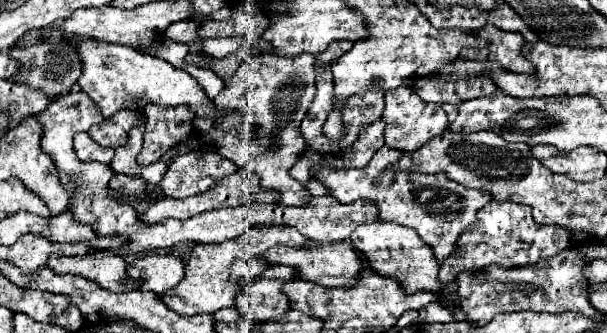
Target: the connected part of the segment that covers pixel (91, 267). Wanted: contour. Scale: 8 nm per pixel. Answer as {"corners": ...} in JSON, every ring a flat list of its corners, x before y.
{"corners":[[53,255,49,257,49,269,55,273,71,273,81,275,113,293,123,293,131,289,139,289,141,281,131,279,127,275,127,263,119,255,95,255,95,257,63,257]]}

